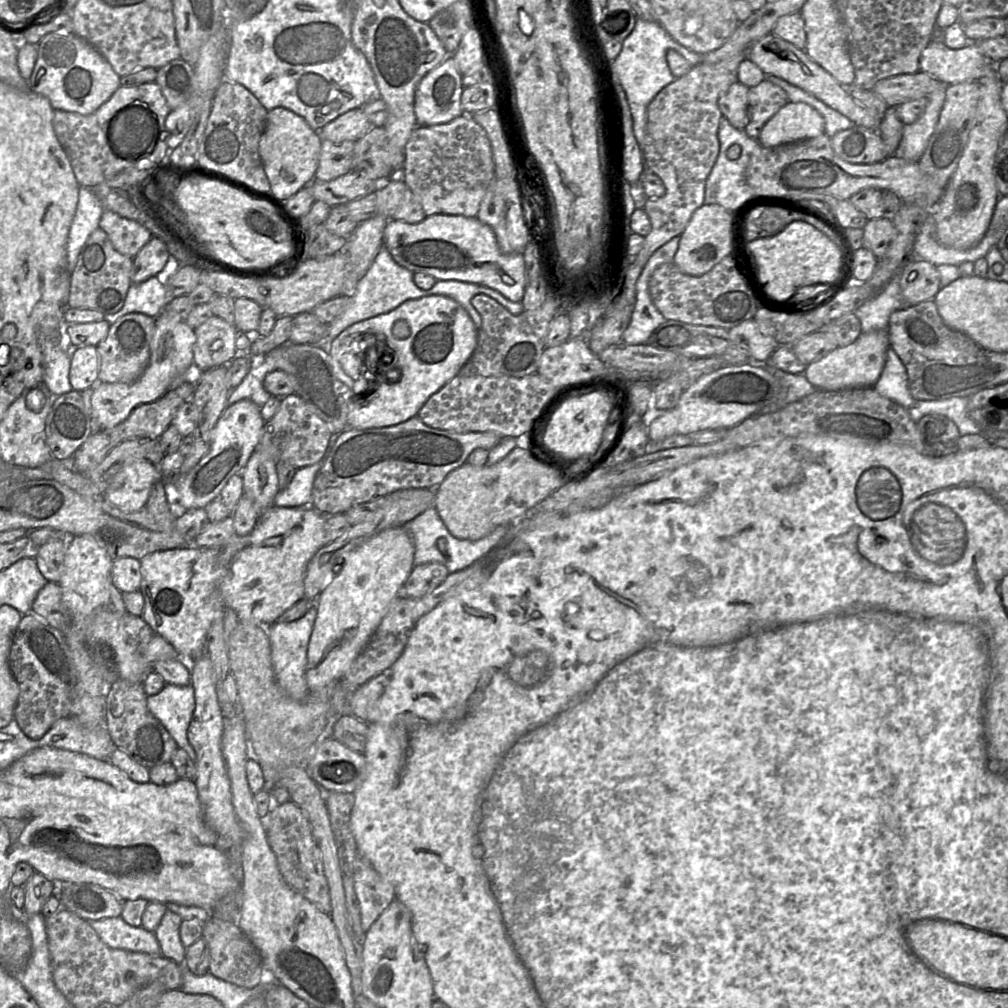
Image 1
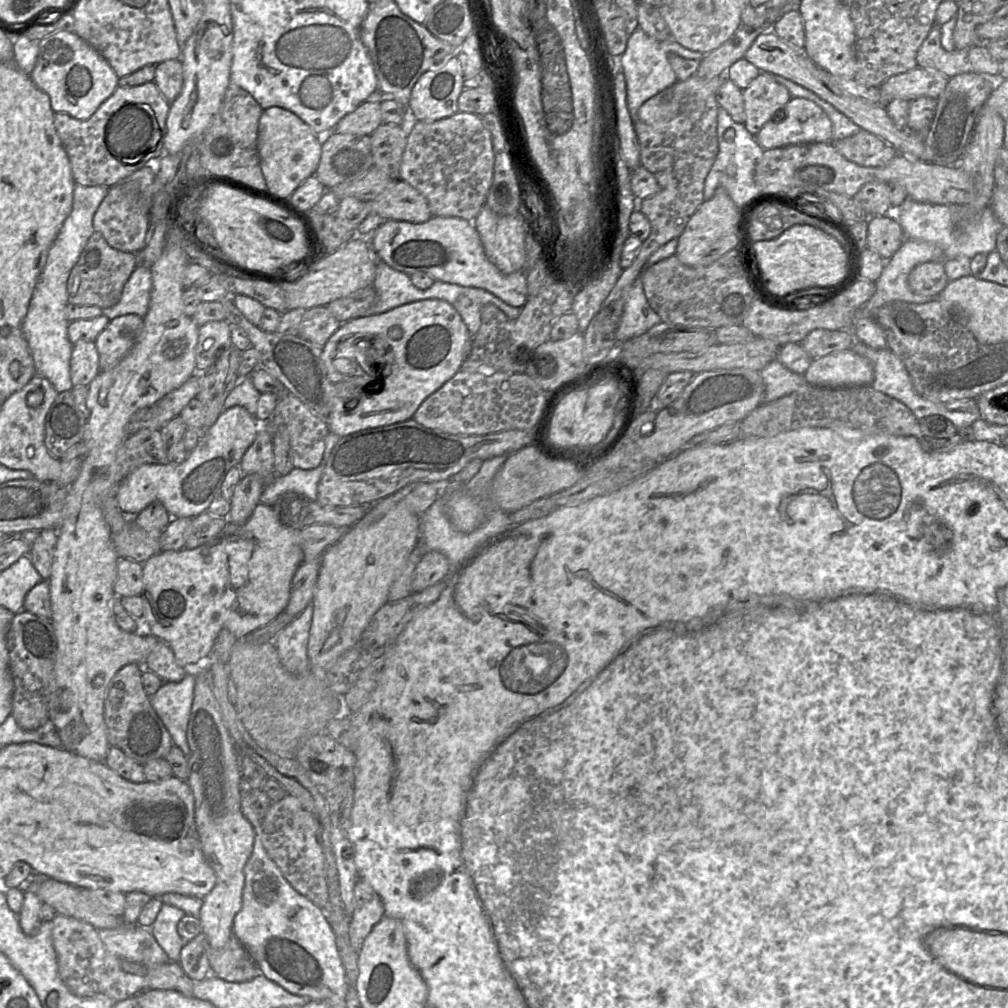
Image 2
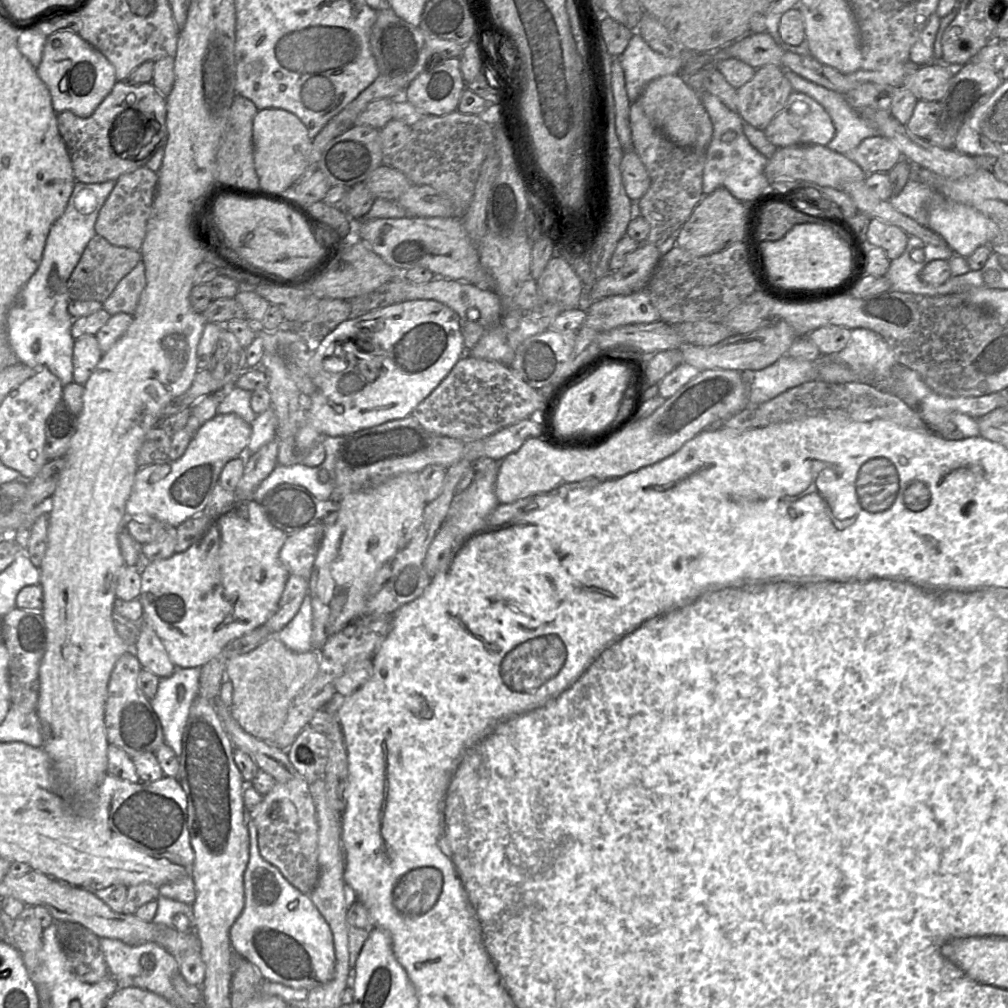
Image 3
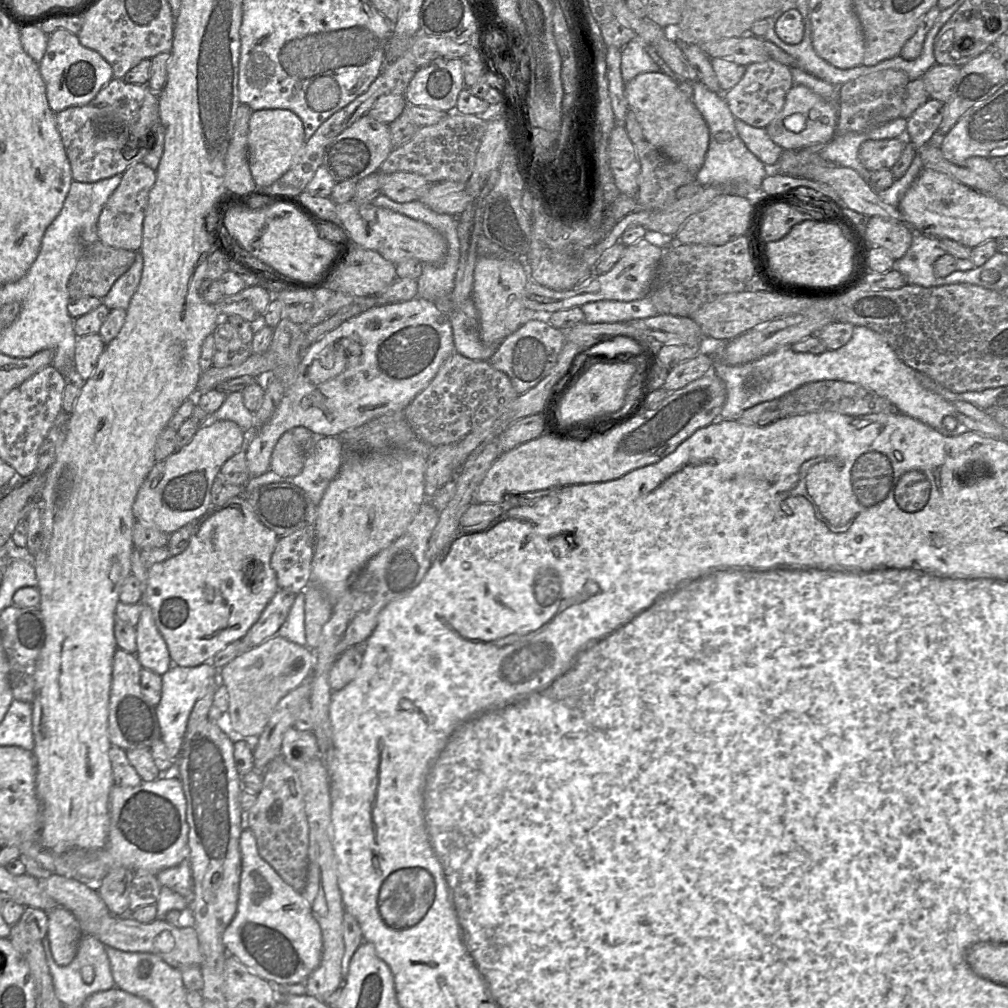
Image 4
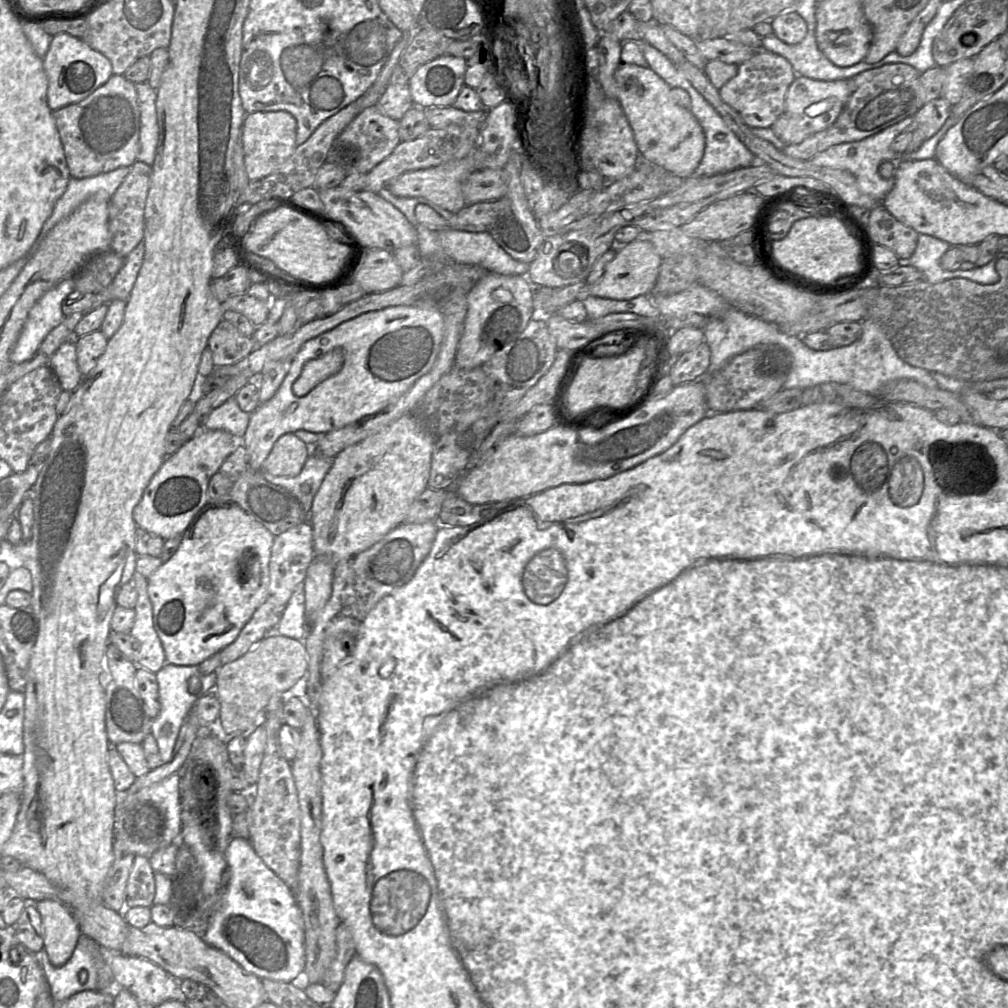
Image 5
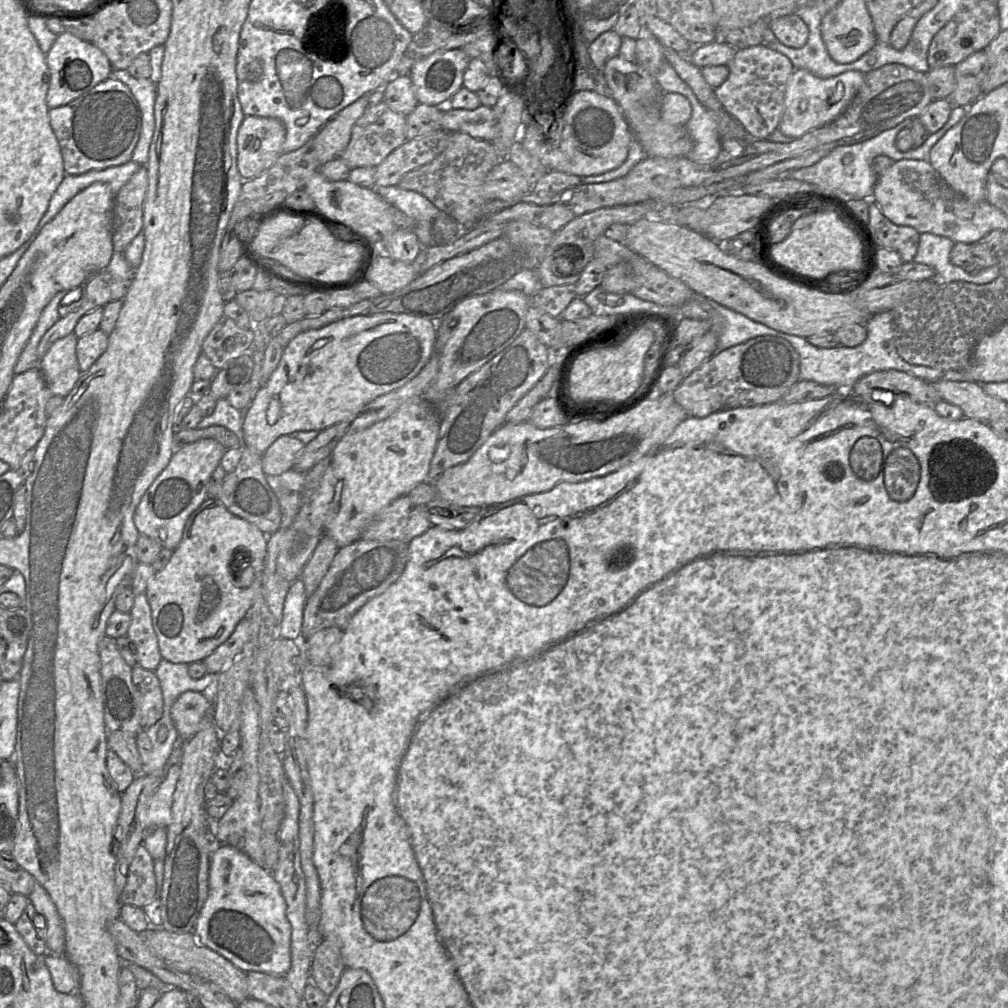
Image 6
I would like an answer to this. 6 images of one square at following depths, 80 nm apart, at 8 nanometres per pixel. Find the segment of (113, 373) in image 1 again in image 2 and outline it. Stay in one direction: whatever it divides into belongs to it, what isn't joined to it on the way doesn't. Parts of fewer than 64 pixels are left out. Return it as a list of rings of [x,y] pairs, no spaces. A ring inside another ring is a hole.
[[[126,314],[109,321],[95,339],[100,371],[114,368],[132,349],[143,328],[143,317]]]

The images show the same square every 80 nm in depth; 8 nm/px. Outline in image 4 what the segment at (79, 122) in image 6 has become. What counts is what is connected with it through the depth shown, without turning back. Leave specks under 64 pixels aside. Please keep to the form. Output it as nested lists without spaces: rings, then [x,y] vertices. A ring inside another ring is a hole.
[[[112,78],[97,95],[84,106],[73,106],[55,113],[56,126],[67,154],[72,179],[91,183],[123,174],[128,167],[141,161],[154,144],[155,126],[161,123],[158,94],[146,85],[127,83]]]

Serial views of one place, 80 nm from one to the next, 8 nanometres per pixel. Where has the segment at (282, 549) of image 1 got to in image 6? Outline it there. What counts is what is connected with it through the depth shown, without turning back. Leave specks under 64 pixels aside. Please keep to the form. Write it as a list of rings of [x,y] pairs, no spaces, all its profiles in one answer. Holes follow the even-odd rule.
[[[207,496],[206,500],[189,516],[184,527],[183,537],[177,548],[174,550],[171,559],[162,570],[155,573],[145,592],[151,607],[153,627],[158,638],[162,659],[172,663],[186,664],[203,661],[232,635],[239,622],[246,616],[251,608],[257,590],[263,585],[267,544],[268,535],[264,534],[256,525],[232,514],[218,498]],[[239,565],[250,565],[254,568],[254,577],[251,586],[238,586],[234,582],[234,578],[238,576],[241,570],[245,569],[245,566]]]

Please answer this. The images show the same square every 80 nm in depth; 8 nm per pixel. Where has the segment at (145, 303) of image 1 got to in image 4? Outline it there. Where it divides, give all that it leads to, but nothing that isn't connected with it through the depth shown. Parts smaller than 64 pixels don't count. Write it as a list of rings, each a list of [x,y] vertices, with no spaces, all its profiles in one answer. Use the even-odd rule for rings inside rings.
[[[137,251],[131,267],[114,282],[109,292],[102,299],[102,303],[109,310],[116,308],[127,310],[130,300],[140,283],[142,270],[143,257]]]

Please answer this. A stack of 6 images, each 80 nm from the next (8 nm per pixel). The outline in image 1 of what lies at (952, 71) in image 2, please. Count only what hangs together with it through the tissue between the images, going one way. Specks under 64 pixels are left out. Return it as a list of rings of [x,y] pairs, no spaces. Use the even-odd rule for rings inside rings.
[[[930,41],[921,53],[919,65],[921,71],[946,85],[978,81],[996,72],[996,64],[981,53],[976,43],[951,49],[944,43]]]

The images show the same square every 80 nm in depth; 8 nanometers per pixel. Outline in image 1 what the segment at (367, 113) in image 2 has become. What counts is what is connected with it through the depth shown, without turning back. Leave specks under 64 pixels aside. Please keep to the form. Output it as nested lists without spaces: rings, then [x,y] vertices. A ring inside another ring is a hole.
[[[362,108],[353,109],[317,131],[322,140],[334,143],[358,141],[373,128]]]

